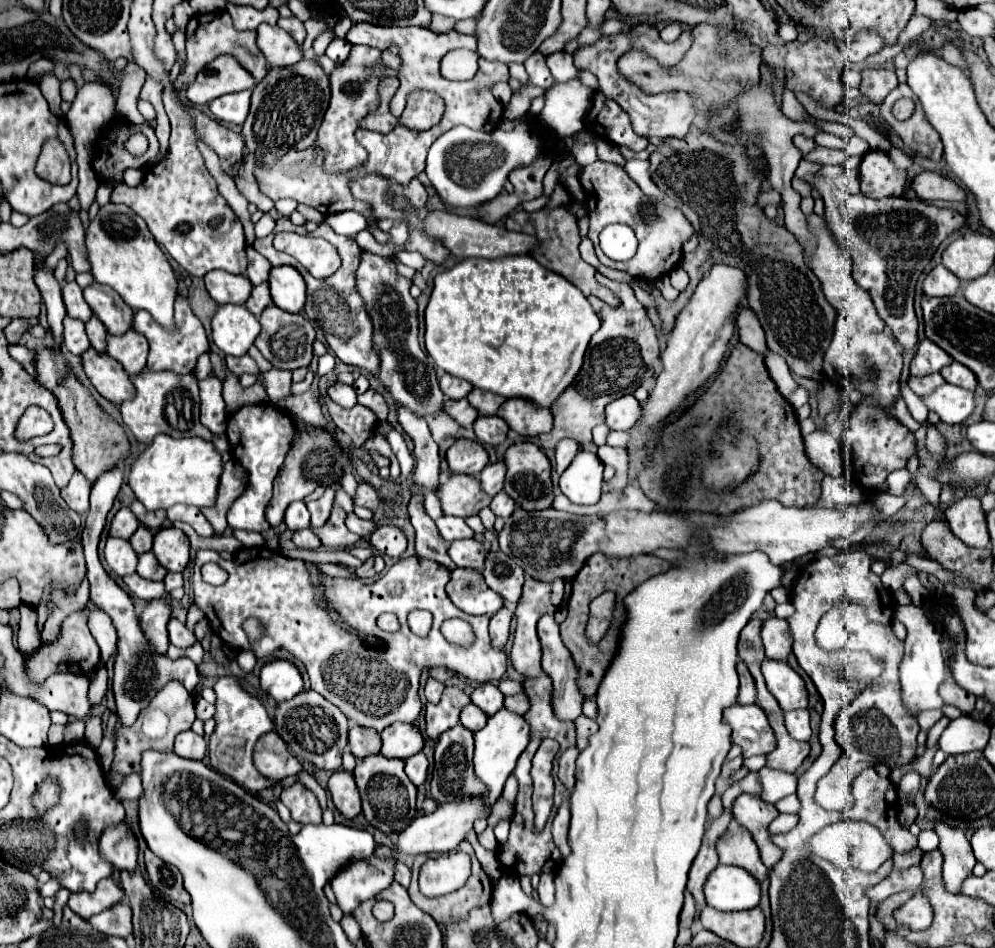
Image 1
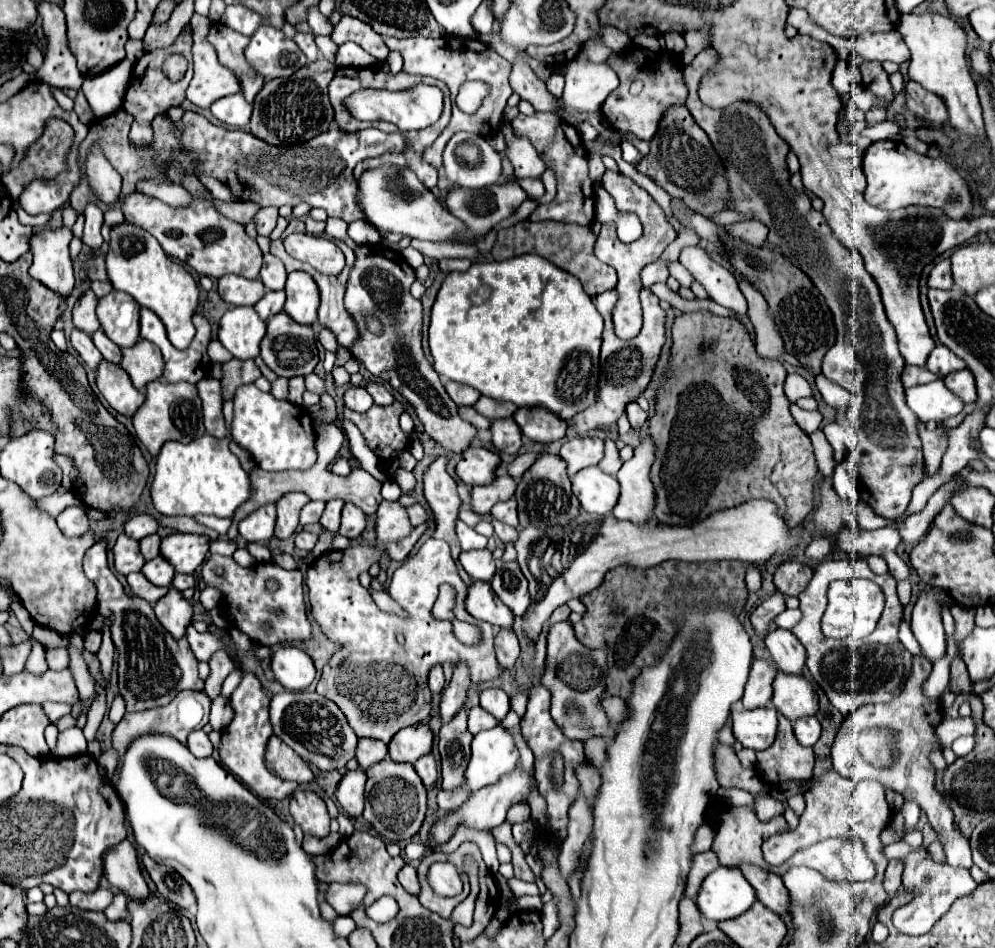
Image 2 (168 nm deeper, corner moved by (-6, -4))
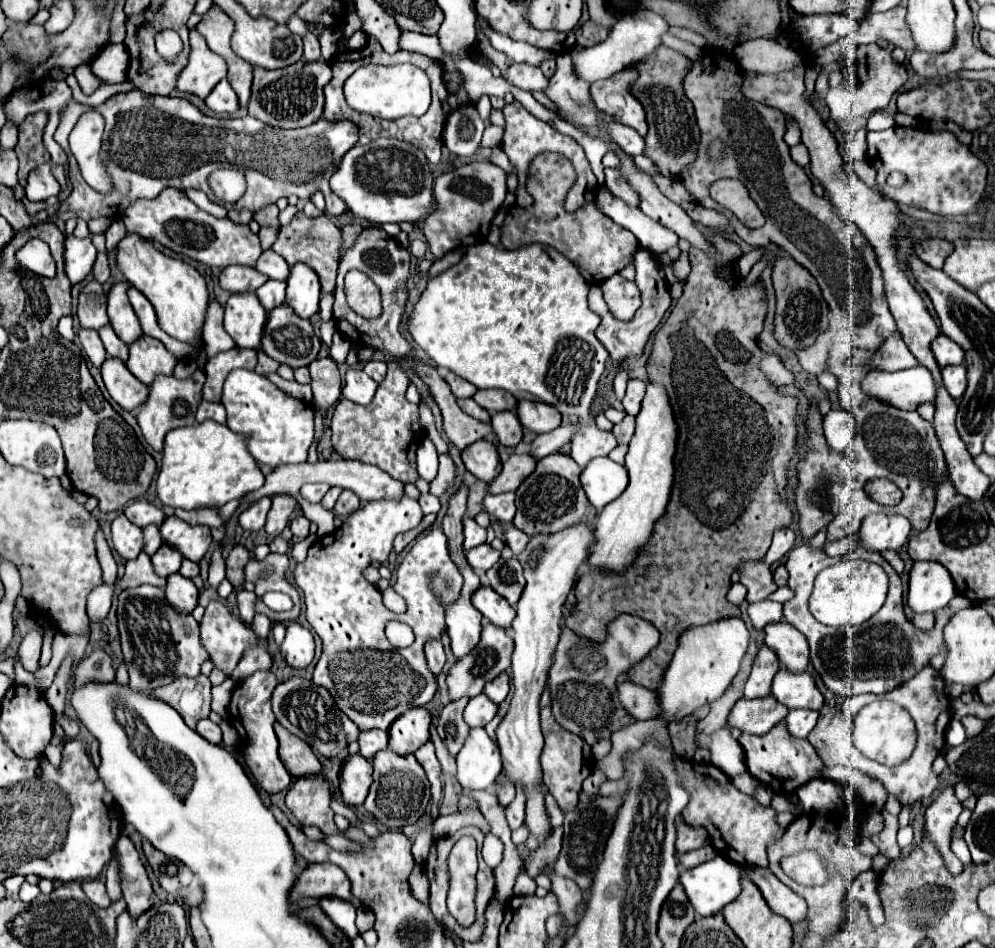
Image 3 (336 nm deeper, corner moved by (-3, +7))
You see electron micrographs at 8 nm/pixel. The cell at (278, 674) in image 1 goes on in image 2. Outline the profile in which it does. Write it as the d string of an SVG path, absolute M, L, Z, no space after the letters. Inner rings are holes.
M282 647L272 655L272 671L276 681L286 691L304 691L314 681L316 669L312 659L296 649L296 647Z

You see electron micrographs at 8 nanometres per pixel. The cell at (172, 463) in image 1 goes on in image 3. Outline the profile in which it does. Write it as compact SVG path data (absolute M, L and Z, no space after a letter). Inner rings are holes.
M205 420L197 426L175 428L165 436L163 462L157 476L157 496L163 504L183 510L219 508L263 486L265 476L247 450L247 438L225 424Z

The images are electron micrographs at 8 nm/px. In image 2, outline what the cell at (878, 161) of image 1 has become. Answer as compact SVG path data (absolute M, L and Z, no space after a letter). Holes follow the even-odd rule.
M886 139L872 143L864 153L864 175L868 179L866 201L880 209L900 209L908 205L938 207L952 219L962 219L972 199L964 179L942 159L930 159L910 151L900 139Z

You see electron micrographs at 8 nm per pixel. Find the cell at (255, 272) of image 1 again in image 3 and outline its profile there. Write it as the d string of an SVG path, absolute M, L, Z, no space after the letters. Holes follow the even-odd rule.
M265 250L259 256L255 268L273 280L287 280L287 276L289 276L289 264L285 262L283 256L277 256L277 252L273 252L273 250Z

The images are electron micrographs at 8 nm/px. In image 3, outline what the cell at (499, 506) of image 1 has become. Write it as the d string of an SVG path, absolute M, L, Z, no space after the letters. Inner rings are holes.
M515 493L487 494L483 500L483 506L485 506L485 512L495 516L497 520L511 522L515 516Z

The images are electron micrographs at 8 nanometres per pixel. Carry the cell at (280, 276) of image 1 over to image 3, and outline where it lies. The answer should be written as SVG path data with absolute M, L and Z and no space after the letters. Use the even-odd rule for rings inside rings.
M305 264L291 266L291 274L287 280L287 304L301 318L311 318L319 312L319 294L321 284L315 272Z

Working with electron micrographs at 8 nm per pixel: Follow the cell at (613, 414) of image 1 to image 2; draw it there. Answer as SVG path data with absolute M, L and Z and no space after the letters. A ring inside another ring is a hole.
M636 401L626 405L626 415L628 415L628 421L630 421L632 429L640 429L646 423L646 419L648 419L648 413Z

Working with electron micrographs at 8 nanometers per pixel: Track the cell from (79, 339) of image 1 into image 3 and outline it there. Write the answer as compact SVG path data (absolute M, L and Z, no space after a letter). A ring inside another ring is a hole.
M79 330L79 340L81 340L81 344L83 344L83 348L85 348L87 356L89 356L89 360L93 362L93 366L99 368L105 362L105 358L107 358L99 334L95 330Z

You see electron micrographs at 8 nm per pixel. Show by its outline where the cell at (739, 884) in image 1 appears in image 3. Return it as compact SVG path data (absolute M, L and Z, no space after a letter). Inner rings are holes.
M715 856L693 870L681 874L685 894L701 916L713 916L733 902L741 892L739 866L723 856Z

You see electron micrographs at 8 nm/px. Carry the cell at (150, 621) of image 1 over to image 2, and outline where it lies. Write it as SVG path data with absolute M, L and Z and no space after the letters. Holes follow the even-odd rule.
M170 589L154 607L156 619L164 625L164 629L178 641L184 637L186 627L192 621L192 605L182 597L180 591Z

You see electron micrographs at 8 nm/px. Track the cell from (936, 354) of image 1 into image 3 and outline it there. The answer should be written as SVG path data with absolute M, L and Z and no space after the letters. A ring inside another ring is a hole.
M939 334L939 336L933 340L931 348L933 348L933 354L935 354L935 358L937 358L937 364L939 364L941 368L963 362L963 350L961 350L961 346L959 346L957 342L953 342L951 338L947 338L945 334Z

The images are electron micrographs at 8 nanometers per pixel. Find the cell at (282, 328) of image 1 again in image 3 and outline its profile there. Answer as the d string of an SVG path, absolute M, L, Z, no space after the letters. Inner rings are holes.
M277 306L269 312L261 350L291 368L309 366L321 348L321 340L315 336L309 320L297 318L289 306Z

